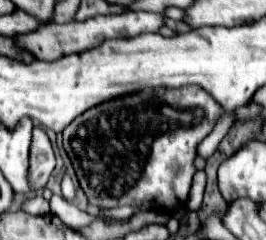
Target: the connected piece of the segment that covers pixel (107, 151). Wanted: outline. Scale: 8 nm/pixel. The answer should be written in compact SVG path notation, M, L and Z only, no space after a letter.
M144 88L142 92L106 100L70 122L70 126L64 130L64 150L72 160L78 182L86 192L90 204L116 208L122 204L156 200L164 210L174 210L180 206L180 202L182 206L186 204L192 176L196 172L196 148L212 132L220 114L220 104L204 88Z

